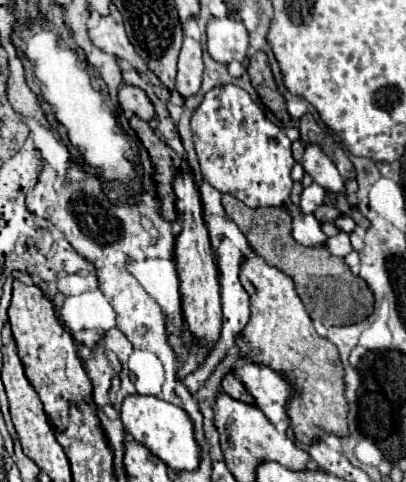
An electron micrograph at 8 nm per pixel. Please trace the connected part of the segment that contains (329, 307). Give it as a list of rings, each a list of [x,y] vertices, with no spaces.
[[[223,195],[223,207],[227,217],[237,223],[239,231],[247,237],[253,251],[293,279],[297,295],[301,297],[313,321],[319,321],[325,327],[351,325],[363,321],[373,311],[373,293],[363,281],[359,281],[349,271],[341,257],[331,255],[327,245],[305,247],[293,239],[291,217],[287,211],[283,211],[281,207],[265,207],[259,211],[251,211],[247,205],[239,203],[239,199],[231,195]]]

